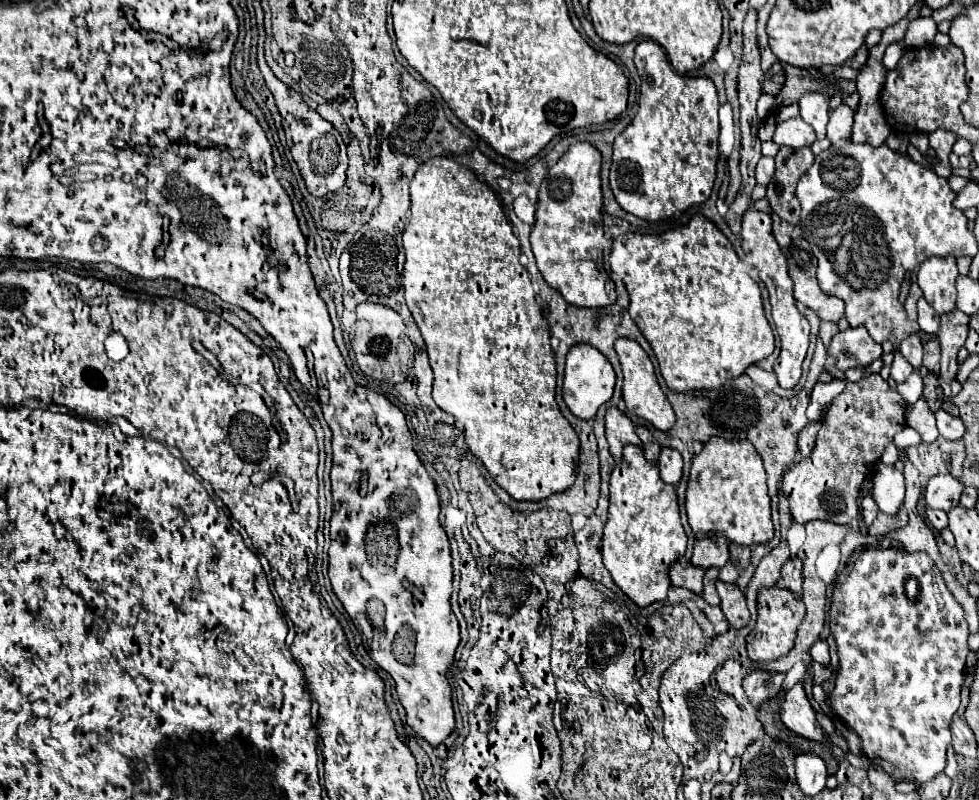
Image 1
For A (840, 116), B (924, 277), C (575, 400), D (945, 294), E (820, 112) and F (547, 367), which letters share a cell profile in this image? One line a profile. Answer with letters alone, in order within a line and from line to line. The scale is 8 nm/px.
A
B D
C
E
F

